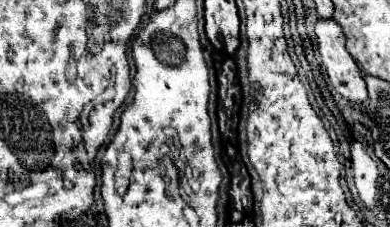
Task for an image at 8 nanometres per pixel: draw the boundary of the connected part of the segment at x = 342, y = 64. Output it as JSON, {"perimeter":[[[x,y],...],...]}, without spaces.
{"perimeter":[[[332,19],[318,21],[316,39],[318,39],[318,51],[322,63],[326,67],[328,79],[334,85],[334,89],[350,103],[364,103],[368,97],[366,83],[362,79],[356,61],[346,51],[346,43],[344,43],[346,37],[342,37],[338,25],[334,25]]]}

